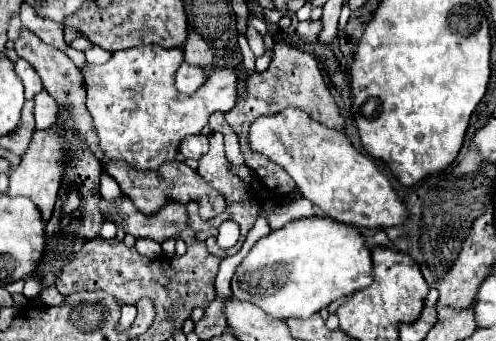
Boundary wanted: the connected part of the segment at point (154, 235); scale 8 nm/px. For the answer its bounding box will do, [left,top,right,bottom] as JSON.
[117,197,189,243]

